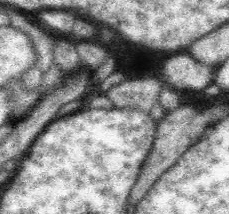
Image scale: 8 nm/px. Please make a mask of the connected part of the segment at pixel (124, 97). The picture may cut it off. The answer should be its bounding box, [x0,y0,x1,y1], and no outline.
[103,76,163,113]

